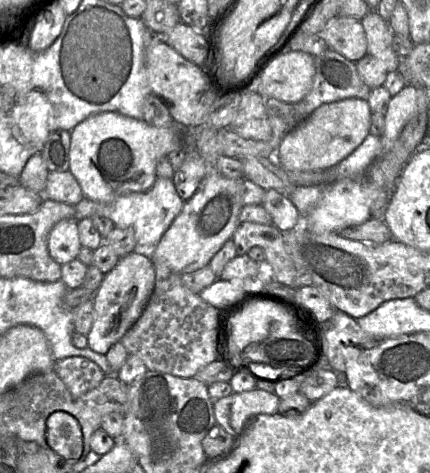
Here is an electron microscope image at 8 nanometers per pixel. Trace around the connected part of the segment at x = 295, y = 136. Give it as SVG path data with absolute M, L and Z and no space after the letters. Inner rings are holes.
M346 98L321 105L281 141L275 160L285 171L312 171L347 158L370 133L372 111L366 100Z

